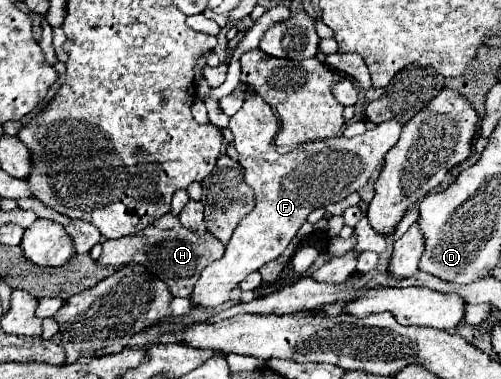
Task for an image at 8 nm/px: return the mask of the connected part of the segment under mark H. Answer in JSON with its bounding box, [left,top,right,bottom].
[97,213,225,297]

